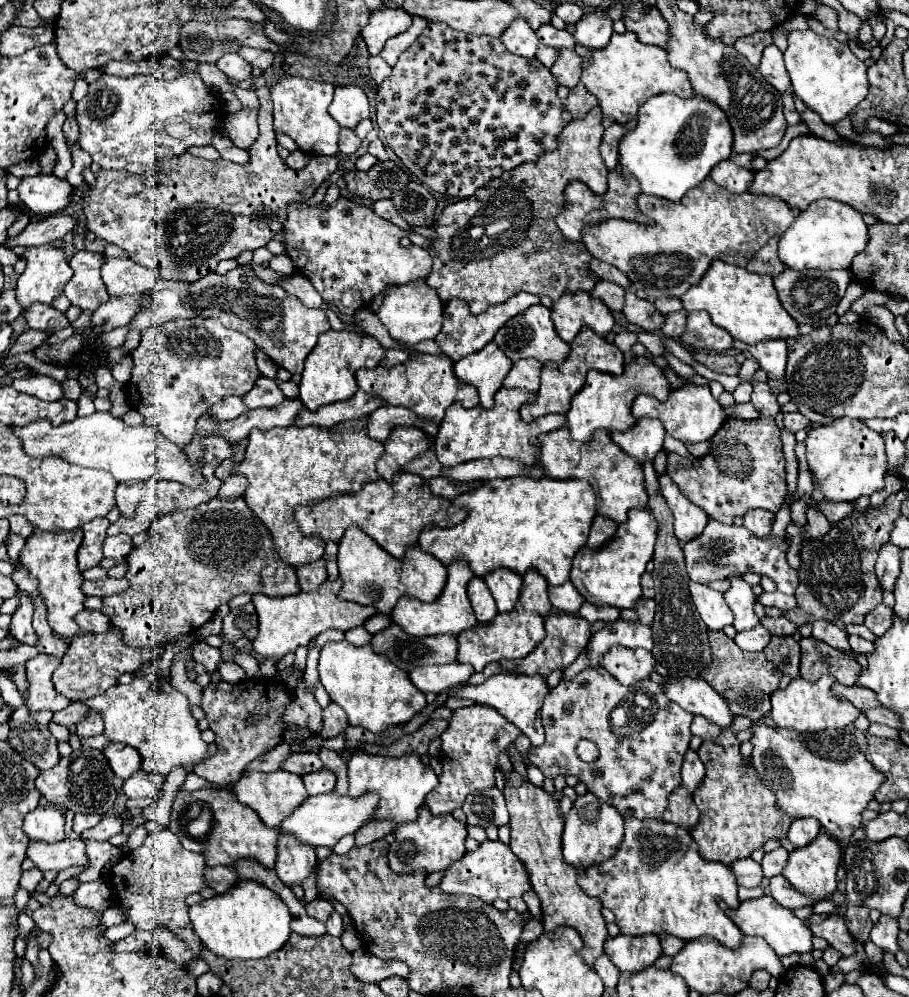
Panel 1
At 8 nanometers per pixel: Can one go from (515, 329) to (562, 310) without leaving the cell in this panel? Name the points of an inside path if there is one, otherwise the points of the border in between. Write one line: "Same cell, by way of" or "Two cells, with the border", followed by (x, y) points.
Two cells, with the border (551, 309), (551, 317), (554, 321), (554, 326), (556, 332), (558, 333), (558, 336), (560, 336), (560, 338), (565, 343), (568, 343), (570, 345)

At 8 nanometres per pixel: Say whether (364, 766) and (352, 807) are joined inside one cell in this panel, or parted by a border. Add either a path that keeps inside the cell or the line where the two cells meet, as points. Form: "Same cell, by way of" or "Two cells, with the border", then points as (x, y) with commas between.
Two cells, with the border (347, 795), (350, 796), (350, 798), (360, 798), (360, 796), (369, 794), (377, 795), (377, 806), (376, 809), (373, 809), (371, 821)

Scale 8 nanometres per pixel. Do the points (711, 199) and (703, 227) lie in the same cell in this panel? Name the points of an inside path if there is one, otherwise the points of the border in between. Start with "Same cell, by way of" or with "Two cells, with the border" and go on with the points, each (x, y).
Same cell, by way of (705, 216)

